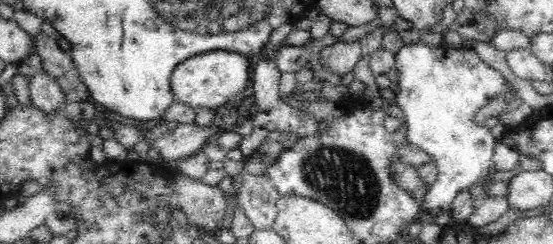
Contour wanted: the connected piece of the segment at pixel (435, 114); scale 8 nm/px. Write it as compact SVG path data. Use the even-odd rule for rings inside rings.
M416 43L415 45L405 46L404 48L398 50L395 67L398 69L398 77L400 81L398 81L398 94L396 99L396 105L402 108L404 112L404 119L402 121L403 126L407 130L407 141L411 144L416 145L420 149L426 151L427 155L430 156L431 160L434 160L436 167L438 168L437 180L434 181L432 185L429 185L425 196L423 197L423 202L421 203L421 207L423 209L427 209L427 211L431 211L436 215L440 215L440 213L448 213L450 209L452 209L452 203L455 197L458 195L459 191L469 190L472 185L484 185L487 182L489 185L488 175L494 172L493 169L493 155L495 152L495 145L497 144L497 139L494 138L494 135L490 132L490 130L484 126L478 124L476 122L476 118L474 118L474 113L478 111L478 109L484 107L490 100L494 98L503 97L508 100L508 103L513 101L516 98L519 98L518 91L516 91L509 82L502 77L502 72L498 72L494 70L491 66L488 66L478 54L470 50L470 48L462 47L462 48L450 48L447 43L443 43L442 45L436 46L426 46L424 43Z

